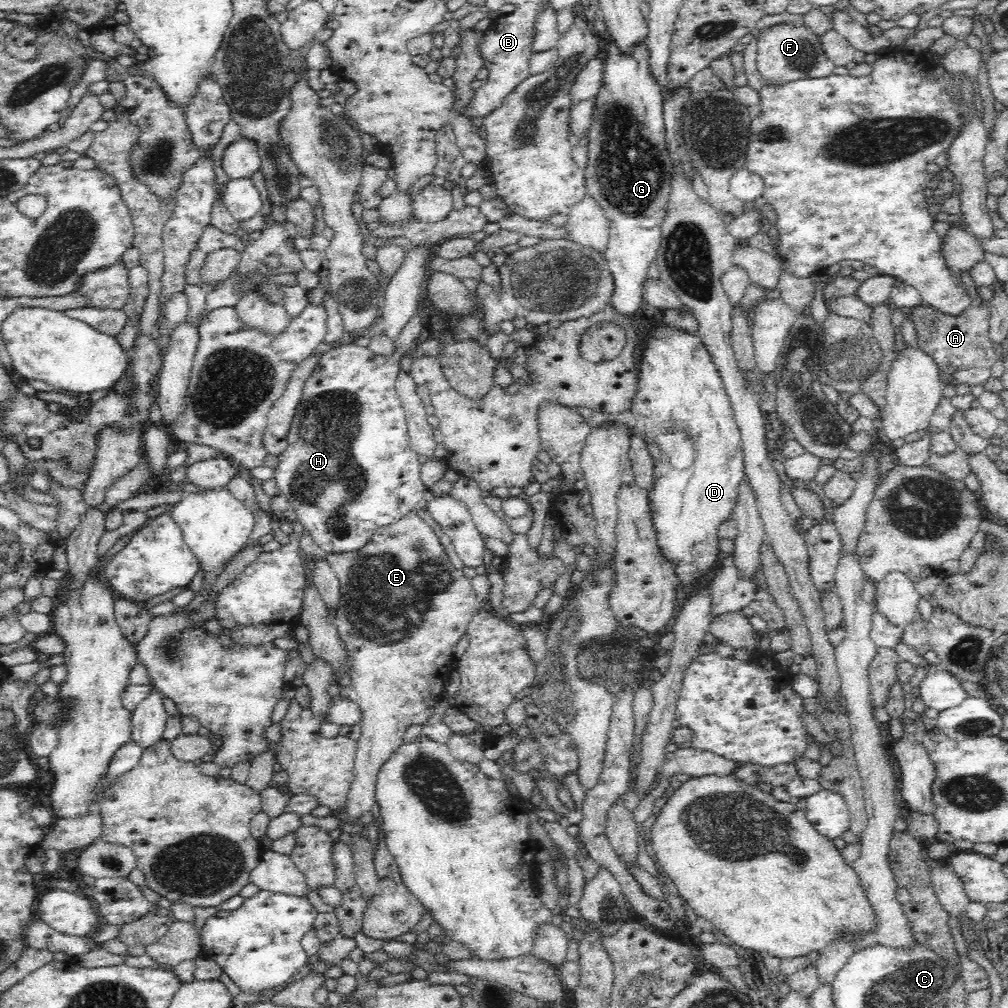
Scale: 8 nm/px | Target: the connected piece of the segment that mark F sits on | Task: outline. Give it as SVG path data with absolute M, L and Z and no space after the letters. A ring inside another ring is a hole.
M782 22L760 30L756 38L757 69L764 85L782 84L793 80L816 79L830 76L835 64L822 48L821 36L808 25Z

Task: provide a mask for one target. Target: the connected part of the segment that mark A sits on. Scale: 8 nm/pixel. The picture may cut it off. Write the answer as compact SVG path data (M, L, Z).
M963 275L963 282L972 302L960 316L948 316L938 309L934 311L926 304L910 308L909 315L917 330L919 346L935 358L939 365L940 379L944 384L954 387L958 384L969 384L971 387L977 384L984 385L991 376L992 368L1000 360L989 335L989 305L978 295L977 287L970 275Z

